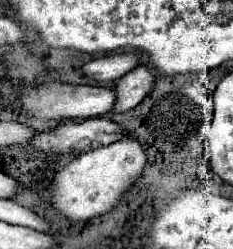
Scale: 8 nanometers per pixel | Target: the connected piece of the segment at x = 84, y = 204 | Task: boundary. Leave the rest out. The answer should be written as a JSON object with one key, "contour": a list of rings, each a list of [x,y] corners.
{"contour":[[[132,138],[118,140],[114,144],[96,148],[92,152],[80,154],[60,172],[56,172],[50,190],[50,204],[70,222],[88,220],[100,214],[114,210],[126,192],[136,184],[136,180],[144,174],[148,158],[140,144]]]}

